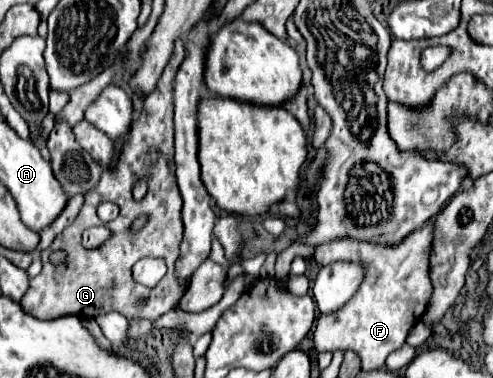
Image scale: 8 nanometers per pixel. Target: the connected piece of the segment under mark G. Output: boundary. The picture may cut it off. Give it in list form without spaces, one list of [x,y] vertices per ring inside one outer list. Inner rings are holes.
[[[177,38],[171,60],[167,62],[155,90],[145,100],[145,110],[135,118],[129,130],[117,168],[103,174],[99,186],[91,190],[91,194],[87,194],[79,218],[69,228],[65,228],[63,234],[57,236],[47,250],[41,250],[43,270],[39,276],[31,280],[31,286],[21,300],[23,310],[33,314],[35,318],[39,320],[55,320],[63,316],[95,318],[99,314],[117,310],[129,320],[153,322],[167,310],[175,308],[183,298],[185,292],[179,290],[179,282],[175,282],[175,258],[179,258],[179,242],[183,240],[183,220],[181,220],[183,200],[177,188],[175,162],[173,162],[173,78],[183,58],[185,58],[185,44],[181,38]],[[145,172],[149,172],[149,190],[141,202],[135,202],[131,196],[131,186]],[[101,202],[117,204],[121,208],[119,218],[113,222],[101,222],[95,212]],[[139,216],[147,216],[147,224],[141,230],[133,230],[131,224]],[[91,226],[109,228],[111,240],[105,240],[95,250],[83,248],[81,234]],[[53,250],[67,250],[69,264],[53,266],[49,262],[49,254]],[[145,256],[163,258],[169,268],[165,278],[153,288],[141,286],[131,278],[131,266]],[[109,294],[123,296],[127,298],[127,302],[109,302]]]

